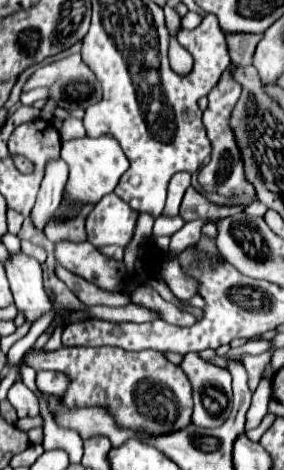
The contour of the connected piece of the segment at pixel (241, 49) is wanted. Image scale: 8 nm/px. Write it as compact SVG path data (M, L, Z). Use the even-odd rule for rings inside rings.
M227 33L227 47L235 65L251 65L253 51L261 41L259 33Z

